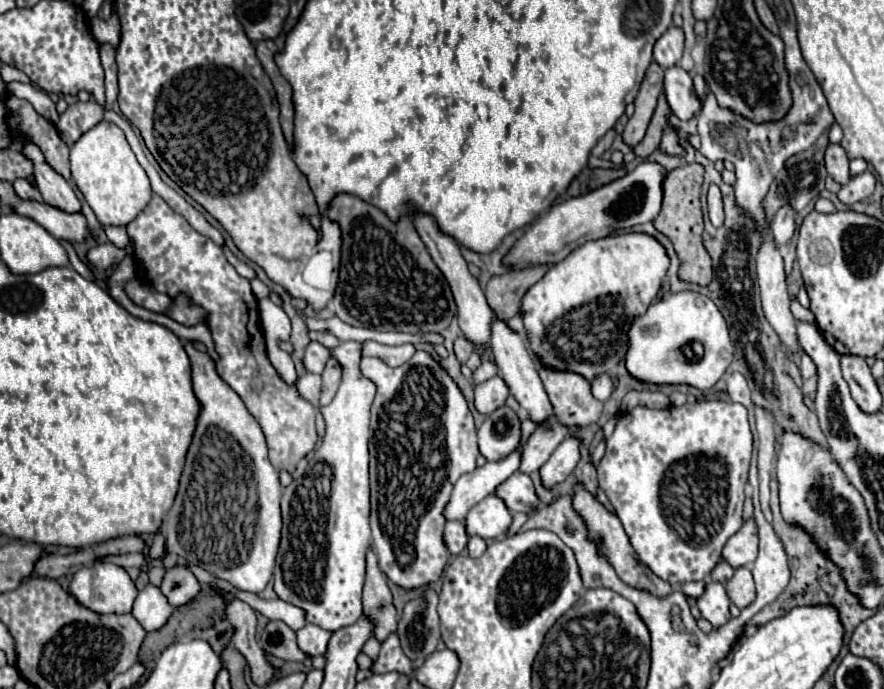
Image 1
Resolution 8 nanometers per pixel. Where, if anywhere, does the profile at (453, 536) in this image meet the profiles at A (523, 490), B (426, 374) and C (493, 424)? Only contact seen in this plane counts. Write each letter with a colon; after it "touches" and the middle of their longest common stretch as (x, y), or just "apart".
A: apart
B: touches (444, 540)
C: apart

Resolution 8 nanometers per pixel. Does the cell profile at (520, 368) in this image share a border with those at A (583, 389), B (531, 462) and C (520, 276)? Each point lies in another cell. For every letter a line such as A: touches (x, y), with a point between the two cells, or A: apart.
A: touches (543, 385)
B: touches (547, 424)
C: touches (501, 319)

